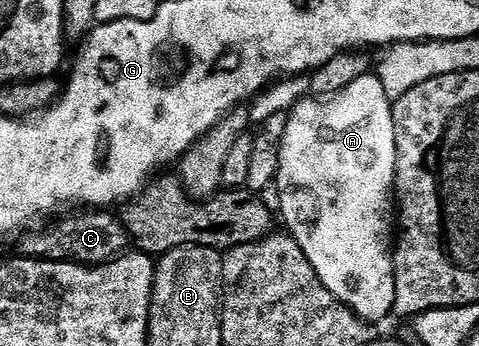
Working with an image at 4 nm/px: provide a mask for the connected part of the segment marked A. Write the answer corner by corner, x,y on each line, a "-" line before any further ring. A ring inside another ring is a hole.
370,73
359,77
359,81
351,81
347,89
328,97
303,97
288,112
284,120
285,132
279,135
281,149
281,164
277,174
275,192
281,202
281,215
285,218
284,230
293,236
293,240
303,249
307,261
315,269
319,281
323,281
325,288
343,305
347,305
360,319
370,325
377,325
380,319
394,314
395,305
395,269
393,268
393,252
391,244
395,239
395,184
397,181
397,150
395,149
395,121
393,120
393,103
388,93
383,89
381,80
376,74

